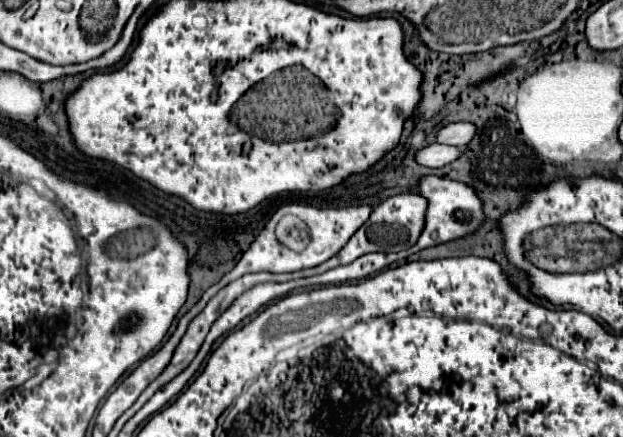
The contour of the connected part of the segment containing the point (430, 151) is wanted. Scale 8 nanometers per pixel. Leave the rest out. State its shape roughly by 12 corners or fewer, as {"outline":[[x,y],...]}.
{"outline":[[429,144],[417,162],[443,168],[461,156],[461,148]]}

